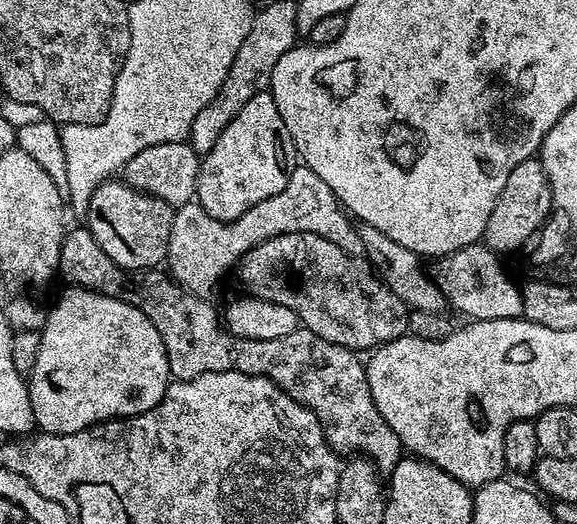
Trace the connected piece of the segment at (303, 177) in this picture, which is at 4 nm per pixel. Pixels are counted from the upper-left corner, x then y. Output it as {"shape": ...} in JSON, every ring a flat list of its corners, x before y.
{"shape":[[297,165,292,171,290,180,278,196,262,200,250,212,246,212,233,222,214,220,193,200,185,206,175,207,172,216,172,227,168,230,166,243,166,266,171,281,186,293,196,298,211,299,220,277,228,269,235,267,244,253,253,250,258,244,286,232,314,232,330,244,338,244,347,254,356,254,360,250,360,235,353,219,349,217,336,193,309,166]]}

